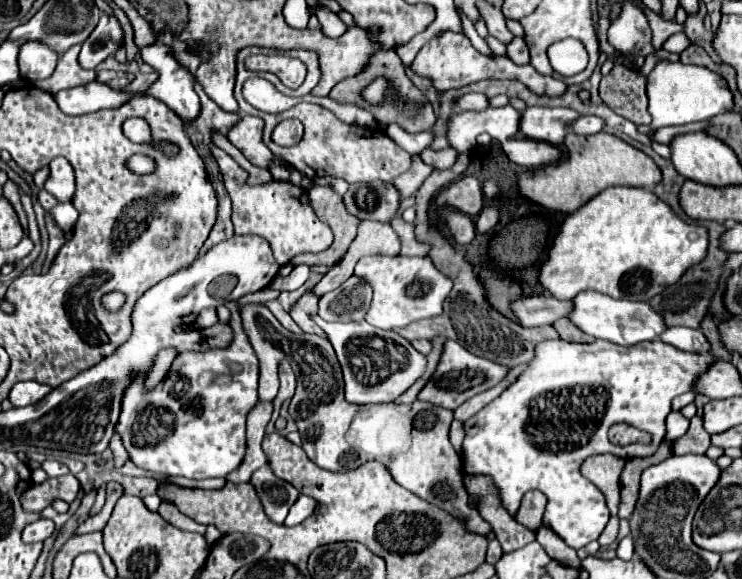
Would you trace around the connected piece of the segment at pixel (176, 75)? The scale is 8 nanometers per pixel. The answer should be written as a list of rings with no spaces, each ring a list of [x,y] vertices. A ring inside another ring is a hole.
[[[153,44],[141,50],[143,60],[159,72],[159,80],[145,92],[165,102],[179,118],[193,120],[199,114],[199,96],[193,90],[195,76],[175,58],[167,44]]]

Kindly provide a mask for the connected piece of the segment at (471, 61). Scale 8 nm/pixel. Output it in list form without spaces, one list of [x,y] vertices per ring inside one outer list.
[[[451,30],[433,38],[429,44],[425,44],[419,50],[419,54],[413,62],[413,70],[417,74],[429,78],[433,82],[433,86],[437,90],[443,90],[443,92],[451,90],[451,88],[463,88],[463,86],[479,82],[479,80],[519,80],[531,92],[539,94],[539,96],[561,96],[561,94],[565,94],[565,84],[561,80],[535,72],[535,68],[531,68],[531,64],[517,66],[507,56],[497,56],[497,54],[485,56],[471,46],[467,36],[451,32]]]

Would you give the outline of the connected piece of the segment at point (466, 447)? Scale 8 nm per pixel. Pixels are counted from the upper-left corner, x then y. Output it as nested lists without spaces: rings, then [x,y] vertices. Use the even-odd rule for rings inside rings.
[[[545,340],[545,342],[541,342],[539,346],[537,346],[537,356],[531,360],[531,364],[529,364],[529,368],[519,376],[519,380],[513,384],[513,386],[509,386],[499,398],[495,398],[491,404],[487,404],[481,412],[477,412],[473,418],[469,418],[467,422],[465,422],[465,440],[463,440],[463,472],[465,474],[489,474],[489,476],[493,476],[493,482],[495,482],[495,486],[499,488],[499,492],[501,492],[501,500],[503,500],[503,506],[511,512],[511,514],[515,514],[517,512],[517,508],[519,508],[519,502],[521,502],[521,498],[523,498],[523,494],[525,492],[529,492],[529,490],[541,490],[545,496],[547,496],[547,510],[545,510],[545,526],[549,526],[551,530],[555,530],[571,548],[575,548],[575,550],[579,550],[579,548],[583,548],[585,544],[589,544],[589,542],[593,542],[593,540],[597,540],[599,538],[599,534],[603,532],[603,528],[605,528],[605,524],[607,524],[607,520],[609,520],[609,508],[607,508],[607,504],[605,504],[605,496],[603,496],[603,492],[595,486],[595,484],[591,484],[583,474],[581,474],[581,464],[585,462],[585,458],[589,458],[589,456],[595,456],[595,454],[615,454],[615,456],[619,456],[619,458],[628,457],[627,454],[634,453],[633,447],[630,446],[633,444],[626,446],[615,446],[615,444],[611,444],[609,442],[609,438],[607,438],[607,430],[609,430],[609,426],[613,426],[613,424],[617,424],[617,422],[627,422],[627,424],[631,424],[631,426],[635,426],[635,428],[641,428],[641,430],[645,430],[645,432],[649,432],[651,436],[653,436],[653,444],[655,444],[655,448],[663,442],[663,438],[665,438],[665,418],[667,418],[667,414],[671,412],[671,400],[675,398],[675,396],[679,396],[679,394],[685,394],[685,392],[691,392],[693,390],[693,386],[695,386],[695,382],[713,366],[717,362],[717,358],[715,356],[711,356],[711,354],[695,354],[695,352],[683,352],[683,350],[679,350],[679,348],[675,348],[675,346],[671,346],[671,344],[665,344],[663,340],[655,340],[655,342],[647,342],[647,344],[637,344],[637,346],[631,346],[631,348],[625,348],[625,346],[619,346],[619,344],[613,344],[613,342],[609,342],[609,340],[595,340],[595,342],[591,342],[591,344],[577,344],[577,342],[565,342],[565,340]]]

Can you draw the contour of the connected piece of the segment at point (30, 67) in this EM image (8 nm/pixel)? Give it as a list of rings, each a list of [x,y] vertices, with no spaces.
[[[23,44],[19,52],[19,68],[21,76],[29,82],[45,80],[53,74],[57,66],[57,56],[43,44]]]

